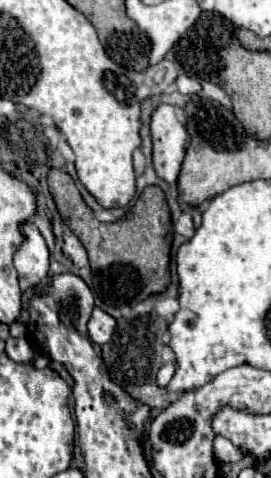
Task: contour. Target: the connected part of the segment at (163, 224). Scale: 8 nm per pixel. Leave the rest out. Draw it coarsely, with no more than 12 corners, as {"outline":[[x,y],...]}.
{"outline":[[50,168],[60,218],[88,248],[106,306],[166,290],[174,228],[148,186],[130,216],[98,222]]}

